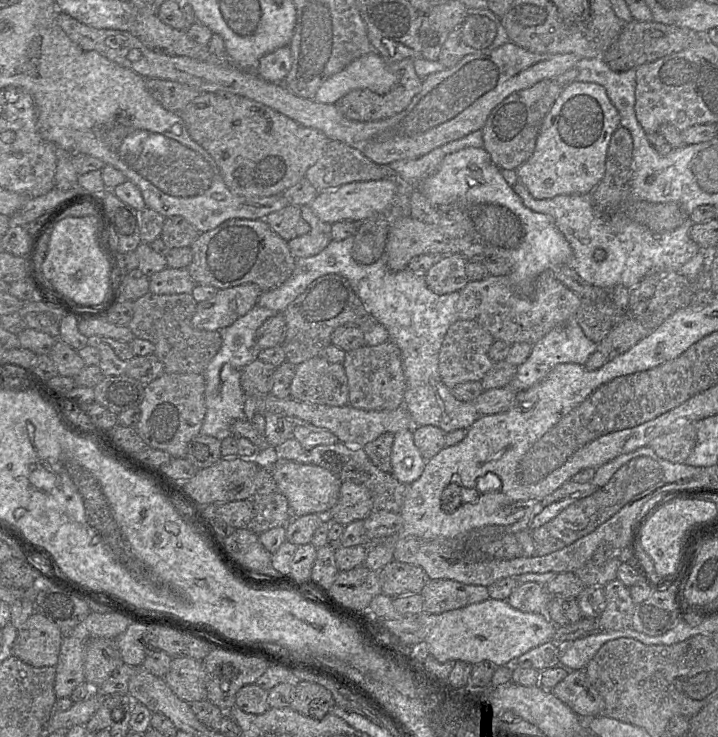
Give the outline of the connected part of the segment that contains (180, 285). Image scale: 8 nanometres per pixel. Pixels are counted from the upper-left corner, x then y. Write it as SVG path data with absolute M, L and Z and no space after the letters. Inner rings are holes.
M171 268L154 273L149 277L150 292L155 294L191 293L196 283L187 268Z

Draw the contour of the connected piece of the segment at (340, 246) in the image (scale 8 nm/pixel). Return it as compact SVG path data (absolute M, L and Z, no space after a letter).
M354 236L341 241L332 239L320 253L296 258L295 268L289 279L276 289L262 292L256 305L283 313L317 278L327 274L338 274L347 278L371 319L387 329L389 340L393 341L402 353L406 378L403 406L412 418L413 427L431 425L445 433L458 429L467 430L481 415L473 403L455 398L452 391L442 382L438 369L439 352L445 334L458 320L457 302L460 292L437 295L428 288L425 275L408 268L399 272L390 271L384 254L372 264L359 264L351 254L353 242Z

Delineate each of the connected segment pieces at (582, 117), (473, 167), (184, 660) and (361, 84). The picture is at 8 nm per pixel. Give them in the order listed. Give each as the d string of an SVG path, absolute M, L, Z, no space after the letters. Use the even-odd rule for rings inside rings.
M579 81L568 84L545 116L532 156L517 168L519 182L535 199L592 193L605 174L610 139L619 126L619 112L603 86Z
M467 147L444 157L439 169L419 185L418 188L429 202L442 214L458 222L472 243L482 245L487 256L506 259L511 265L508 276L514 291L530 297L540 274L557 266L571 265L573 252L569 242L558 230L554 219L546 214L527 208L501 174L501 169L491 160L484 148Z
M186 655L172 658L170 669L163 677L170 689L187 703L206 699L206 672L202 660Z
M373 50L329 77L313 99L320 103L335 104L342 96L355 89L368 89L384 95L394 83L395 75L389 70L388 63Z

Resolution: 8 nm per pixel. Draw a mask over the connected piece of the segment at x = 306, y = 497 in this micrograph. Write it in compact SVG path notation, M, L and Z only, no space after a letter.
M278 459L270 468L270 472L277 491L288 501L291 518L308 514L327 516L337 503L342 481L323 467Z

